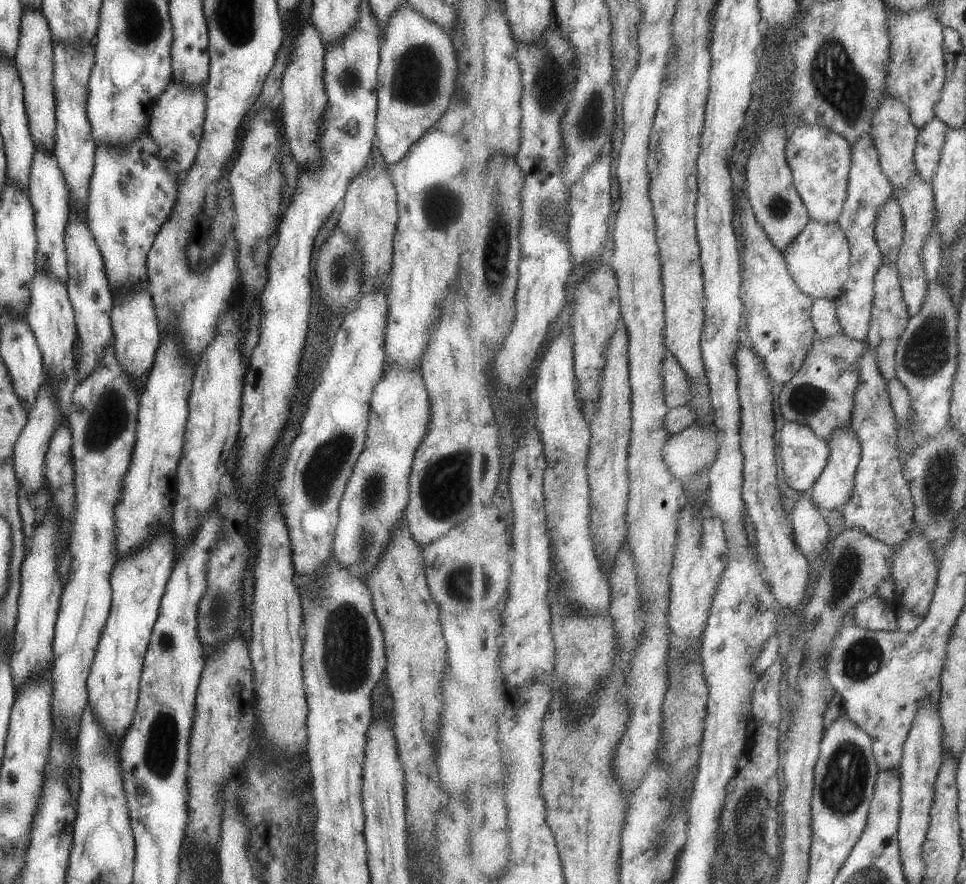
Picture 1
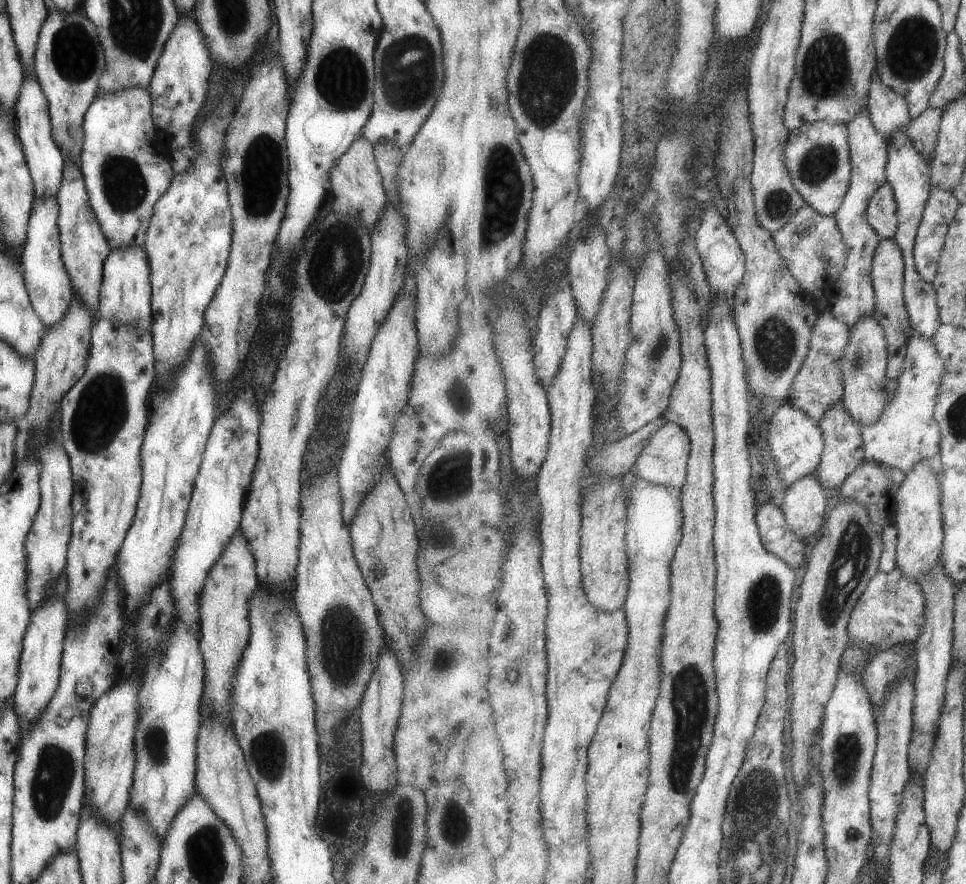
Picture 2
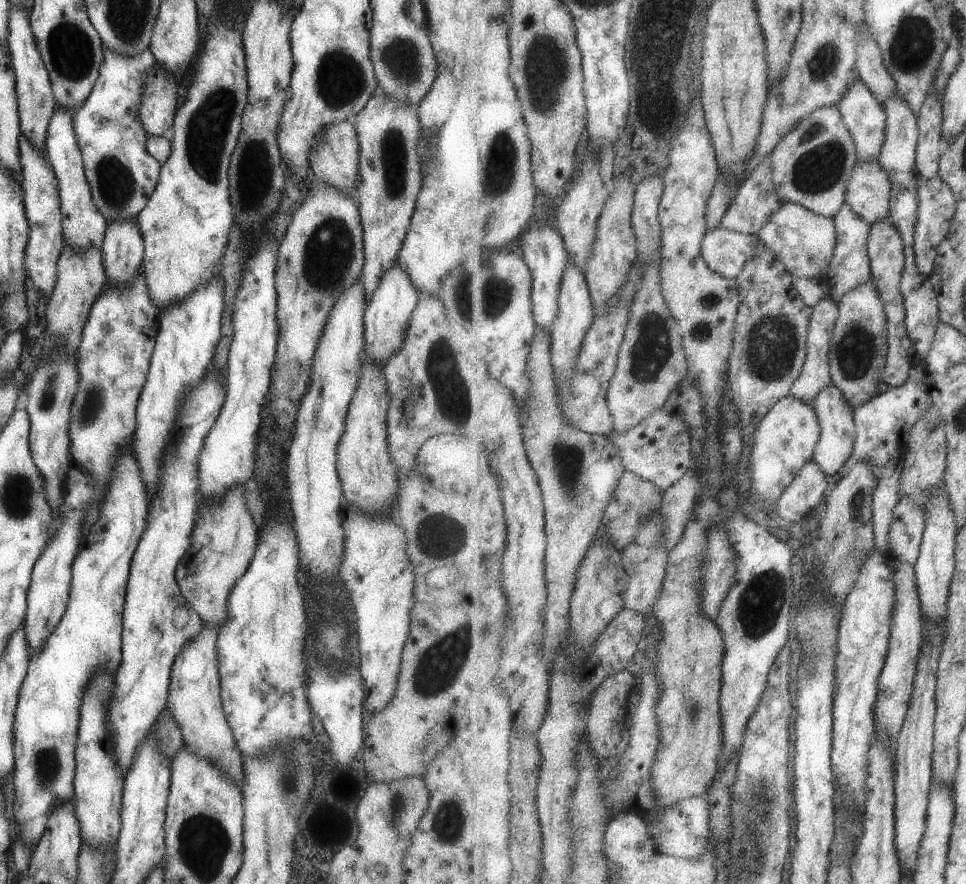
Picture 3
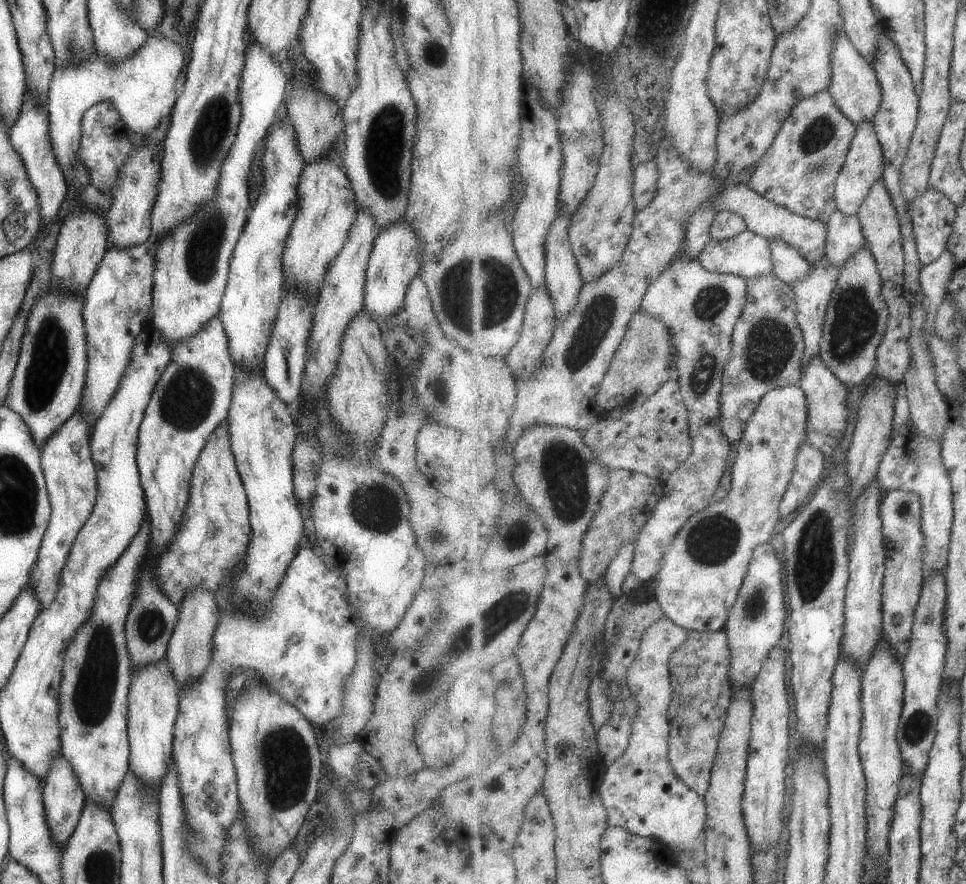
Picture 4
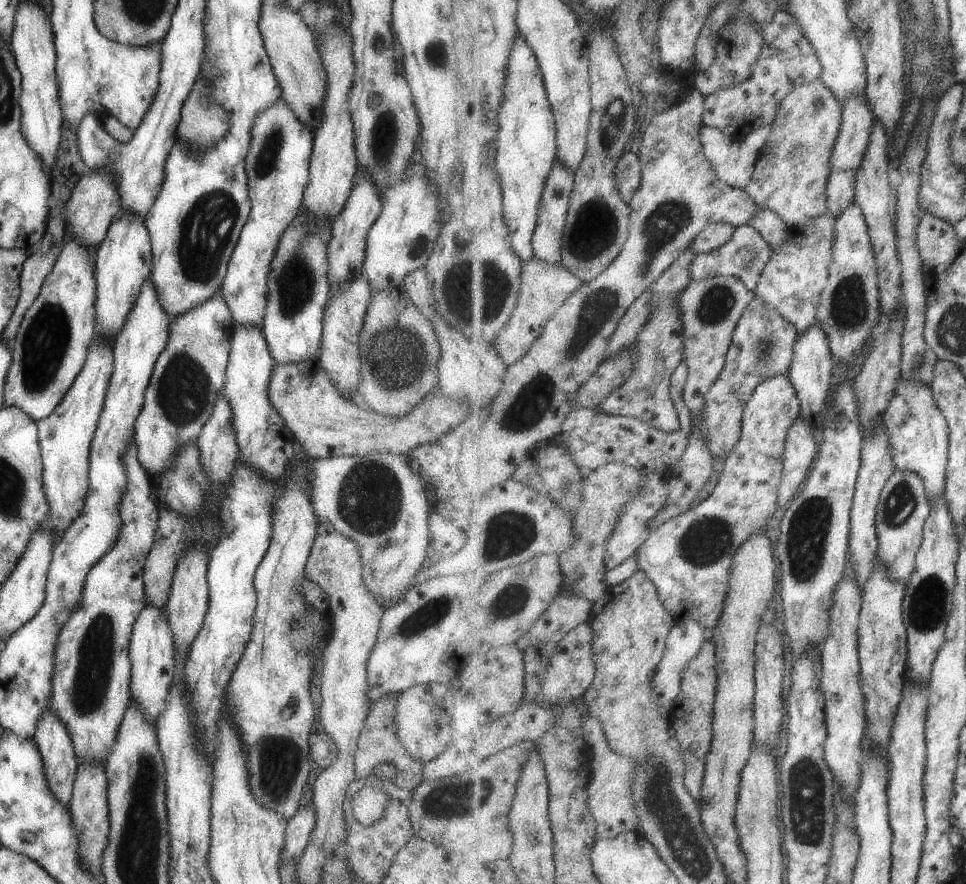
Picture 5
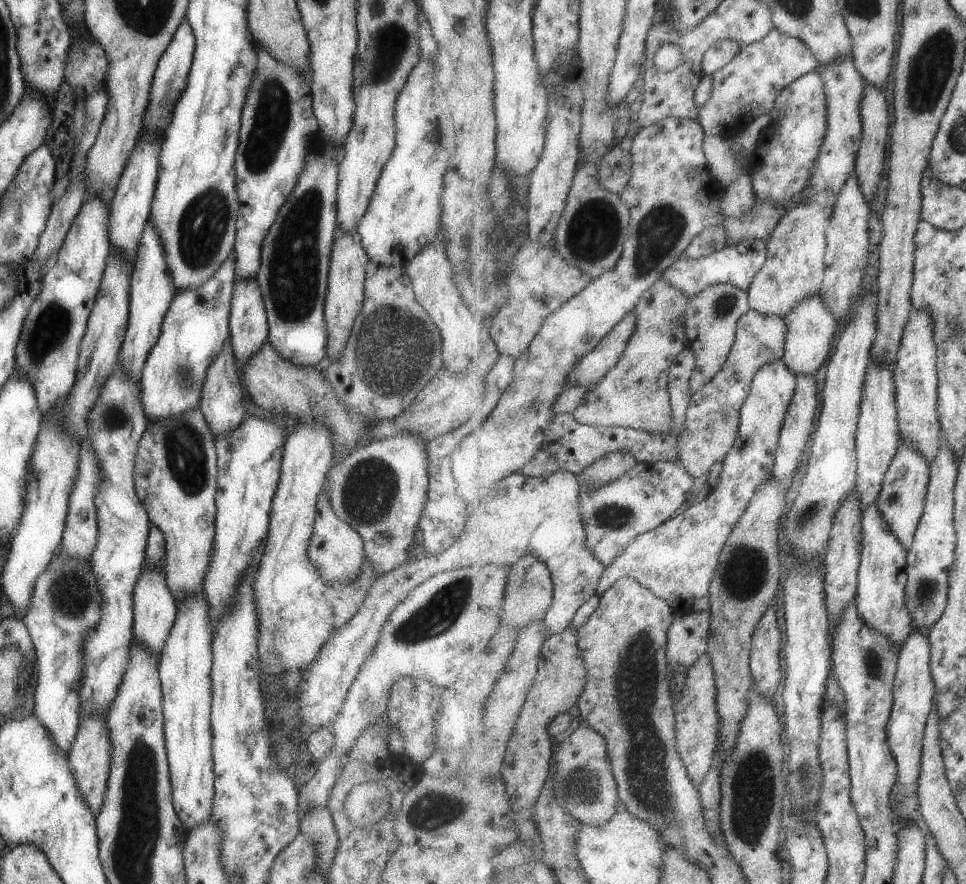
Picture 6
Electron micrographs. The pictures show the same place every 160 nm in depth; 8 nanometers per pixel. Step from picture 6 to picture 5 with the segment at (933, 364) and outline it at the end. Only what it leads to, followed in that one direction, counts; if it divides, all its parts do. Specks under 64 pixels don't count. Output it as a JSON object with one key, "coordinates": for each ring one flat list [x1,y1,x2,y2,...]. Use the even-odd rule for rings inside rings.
{"coordinates":[[899,380,895,396,883,418,891,436,891,454,898,470,909,470,923,478,930,502,937,502,946,492,950,428,937,405,932,386,919,380]]}

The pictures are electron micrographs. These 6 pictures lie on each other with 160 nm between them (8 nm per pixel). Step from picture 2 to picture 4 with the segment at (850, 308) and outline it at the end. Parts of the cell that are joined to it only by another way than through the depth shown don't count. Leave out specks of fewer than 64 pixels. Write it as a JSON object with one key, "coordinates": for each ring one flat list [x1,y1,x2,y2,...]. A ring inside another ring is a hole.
{"coordinates":[[844,28,836,41,833,60,834,70,832,71,832,83,829,91,835,99,835,104,838,104,841,112,856,128,863,123,874,124,883,102,882,84,879,82,876,70,849,40],[839,211,835,212,828,226,828,243,826,246,826,258,834,267,844,269,848,261,851,261,864,247,866,238,862,229,862,222,857,215,847,215]]}

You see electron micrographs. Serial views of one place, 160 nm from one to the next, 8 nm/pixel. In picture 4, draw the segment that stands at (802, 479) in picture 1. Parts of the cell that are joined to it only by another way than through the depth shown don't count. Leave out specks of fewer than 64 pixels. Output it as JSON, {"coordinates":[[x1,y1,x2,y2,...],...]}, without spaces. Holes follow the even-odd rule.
{"coordinates":[[797,384,789,385,784,387,774,388,771,392,768,392,763,398,762,402,759,403,759,408,754,412,749,423,746,426,745,436,743,440,739,442,738,455,736,460,731,464,731,490,729,490,727,496,718,503,711,503,709,507,703,509,700,513,692,516,687,524,678,532,675,537,674,544,669,551,666,552,666,556,663,559,661,570,658,572,658,588,655,590,657,594,656,599,662,606,662,611,667,615,675,624,680,627,686,628,688,631,699,631,699,632,719,632,723,631,726,627,728,616,730,615,731,609,739,598,739,593,746,579,748,568,750,567,751,559,753,558,753,551,760,544,769,543,771,536,775,532,775,526,779,522,780,516,780,503,785,496,787,489,790,486,791,479,794,478,794,470,796,469,796,461,798,460,798,452,803,446,803,443,809,440,808,438,808,423,810,422,810,408,808,406,808,400,806,392]]}

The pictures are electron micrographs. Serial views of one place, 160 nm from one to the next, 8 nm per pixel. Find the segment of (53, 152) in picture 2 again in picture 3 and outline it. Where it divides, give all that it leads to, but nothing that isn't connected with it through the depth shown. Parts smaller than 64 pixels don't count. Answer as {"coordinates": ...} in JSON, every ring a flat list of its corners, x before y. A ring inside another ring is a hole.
{"coordinates":[[10,7,6,47,10,54,11,68,15,77,16,103,18,108,18,127,20,134,39,153,44,152,44,140,49,119,56,106,47,69,38,53,32,32,29,28,29,10]]}

